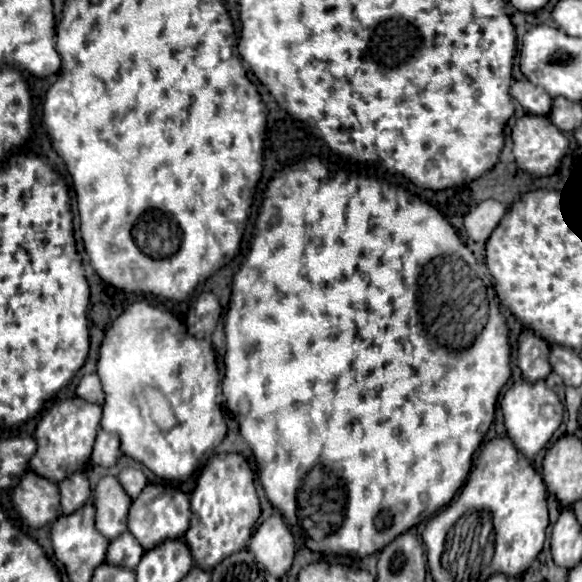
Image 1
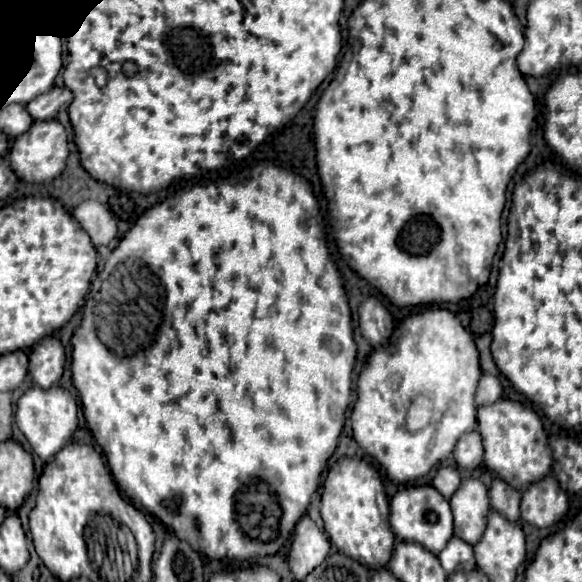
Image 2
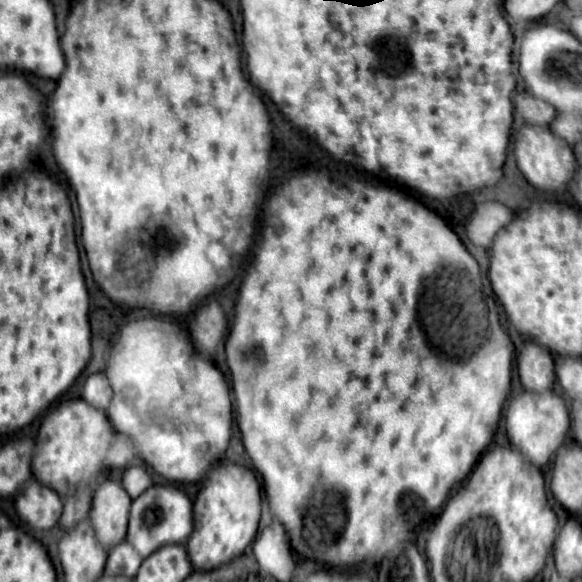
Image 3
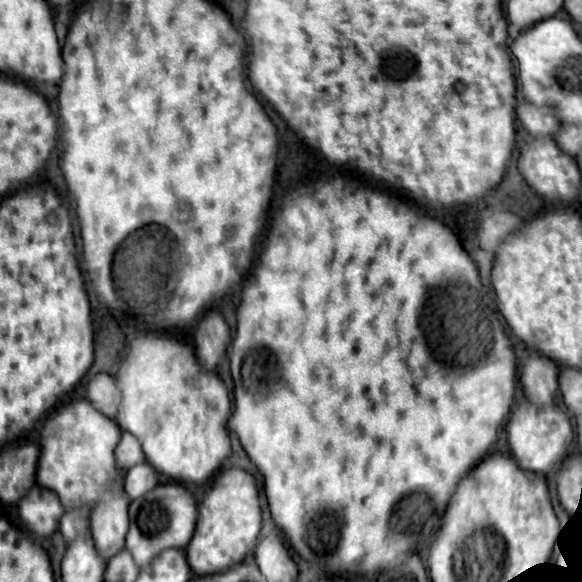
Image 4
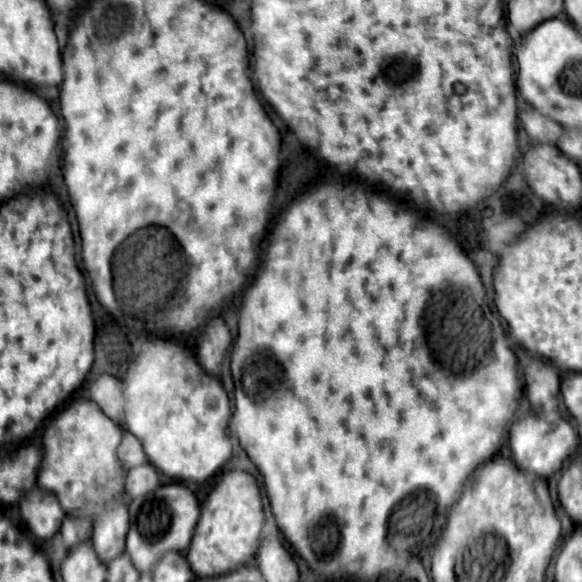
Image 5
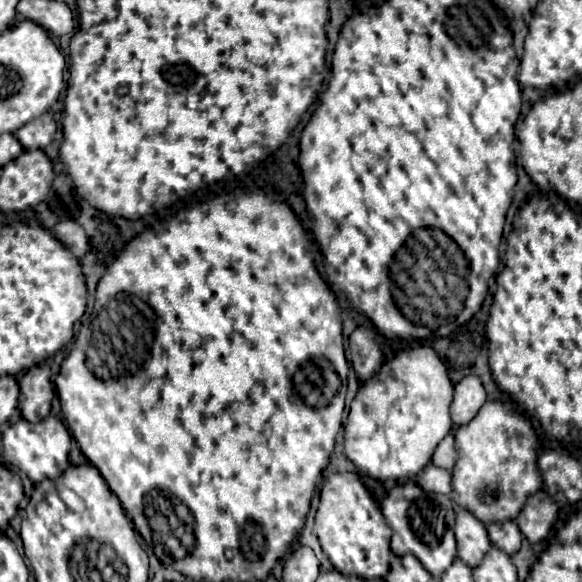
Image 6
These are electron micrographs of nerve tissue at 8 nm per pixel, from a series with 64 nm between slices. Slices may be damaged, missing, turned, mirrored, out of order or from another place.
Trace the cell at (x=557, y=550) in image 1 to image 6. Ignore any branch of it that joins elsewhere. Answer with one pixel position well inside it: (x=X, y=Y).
(x=2, y=572)

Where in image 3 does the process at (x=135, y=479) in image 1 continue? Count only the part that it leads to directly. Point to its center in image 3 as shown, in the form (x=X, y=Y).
(x=136, y=481)

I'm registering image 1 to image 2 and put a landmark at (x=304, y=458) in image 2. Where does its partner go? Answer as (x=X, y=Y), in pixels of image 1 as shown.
(x=277, y=458)

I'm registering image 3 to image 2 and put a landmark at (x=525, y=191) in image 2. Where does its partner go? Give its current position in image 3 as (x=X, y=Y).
(x=56, y=191)

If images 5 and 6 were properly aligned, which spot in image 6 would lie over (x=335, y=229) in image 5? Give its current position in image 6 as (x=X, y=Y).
(x=246, y=229)

